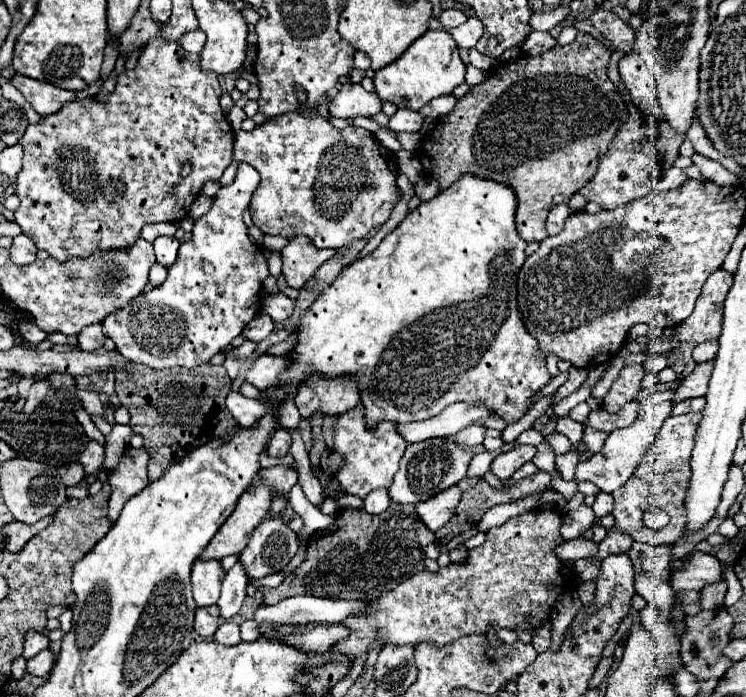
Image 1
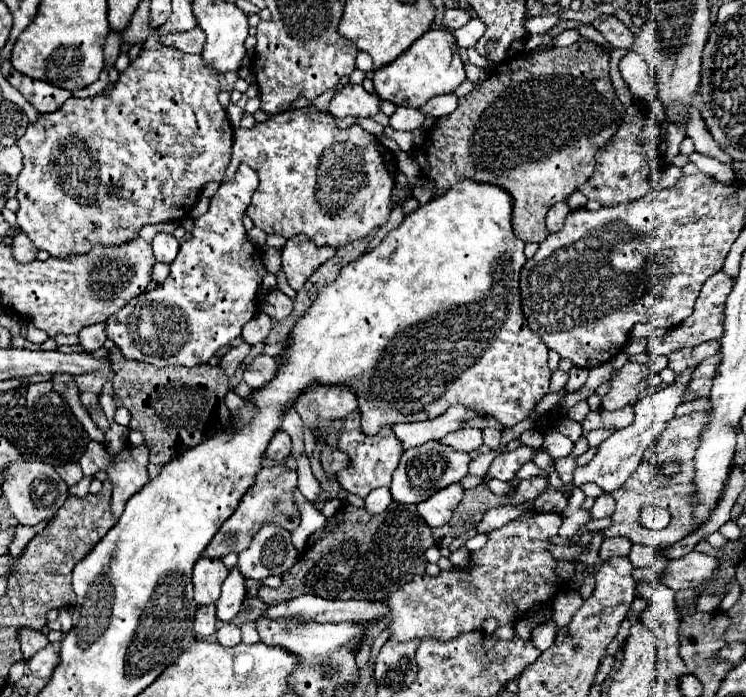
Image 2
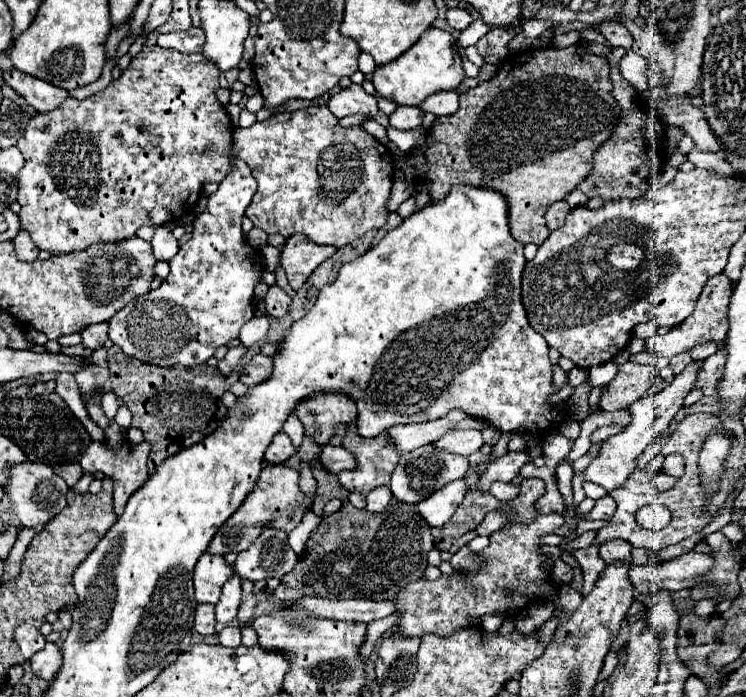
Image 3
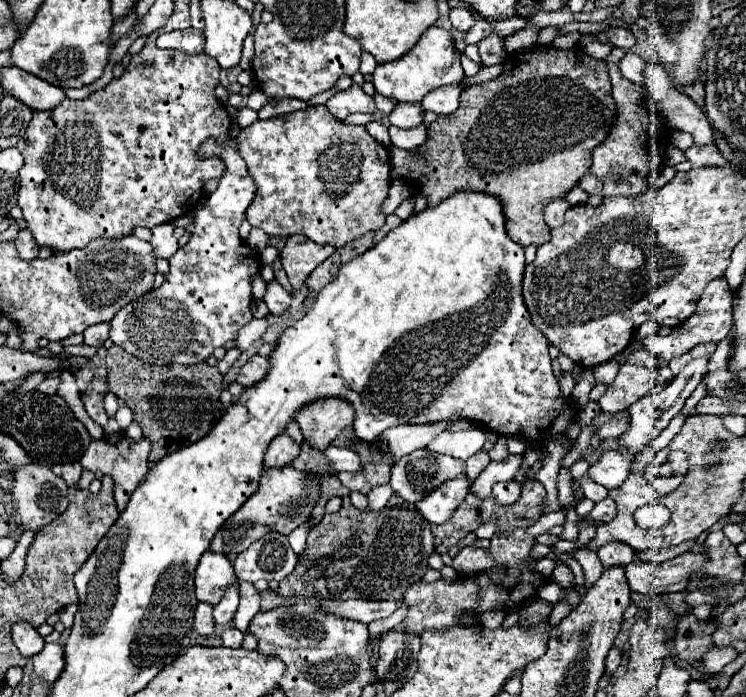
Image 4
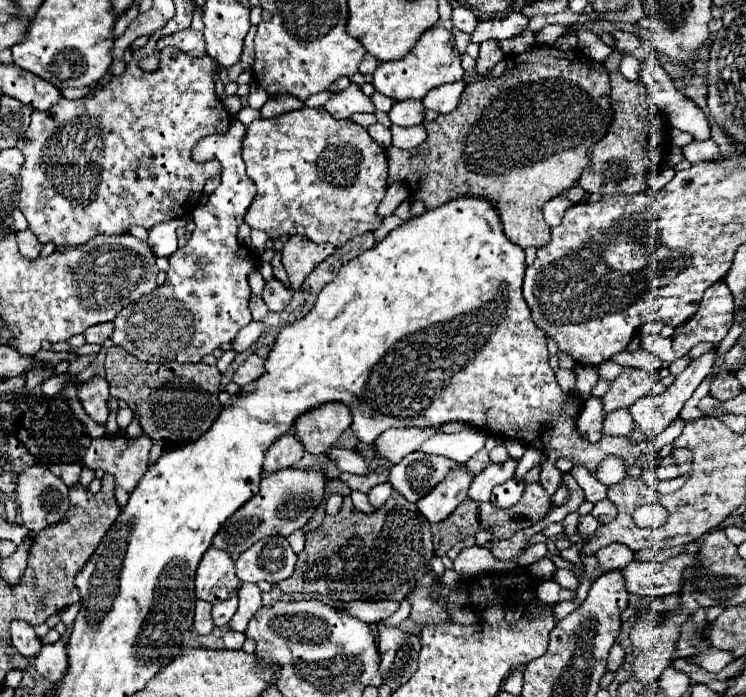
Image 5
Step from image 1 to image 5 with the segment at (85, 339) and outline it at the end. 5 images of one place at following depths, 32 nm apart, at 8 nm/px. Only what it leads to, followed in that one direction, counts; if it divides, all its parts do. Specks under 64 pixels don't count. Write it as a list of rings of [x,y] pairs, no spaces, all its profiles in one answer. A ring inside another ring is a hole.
[[[98,324],[96,328],[88,328],[84,334],[86,334],[86,342],[88,344],[104,344],[110,334],[114,330],[114,324]]]

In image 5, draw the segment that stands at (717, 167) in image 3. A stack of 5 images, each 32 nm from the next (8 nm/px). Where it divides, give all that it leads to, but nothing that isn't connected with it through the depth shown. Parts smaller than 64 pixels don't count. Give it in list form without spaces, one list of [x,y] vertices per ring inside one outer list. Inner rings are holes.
[[[694,140],[688,146],[684,146],[682,152],[684,152],[686,160],[692,162],[692,164],[698,162],[698,160],[722,160],[720,150],[718,150],[714,140],[704,140],[704,142]]]

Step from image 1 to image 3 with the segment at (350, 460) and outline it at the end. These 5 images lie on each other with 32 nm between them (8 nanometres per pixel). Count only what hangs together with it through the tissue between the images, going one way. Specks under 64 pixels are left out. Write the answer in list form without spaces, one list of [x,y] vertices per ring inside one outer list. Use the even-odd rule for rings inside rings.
[[[350,424],[342,446],[358,458],[356,470],[338,474],[338,480],[346,490],[368,496],[376,486],[390,484],[390,474],[392,468],[396,468],[398,456],[392,452],[392,444],[384,440],[384,432],[372,440],[364,440],[356,434],[356,426]]]

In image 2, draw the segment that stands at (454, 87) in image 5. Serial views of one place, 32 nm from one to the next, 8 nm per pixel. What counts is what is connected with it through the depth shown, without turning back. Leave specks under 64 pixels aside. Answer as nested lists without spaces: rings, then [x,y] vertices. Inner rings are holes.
[[[454,93],[444,94],[431,98],[420,110],[434,118],[440,118],[455,111],[458,106],[458,97]]]

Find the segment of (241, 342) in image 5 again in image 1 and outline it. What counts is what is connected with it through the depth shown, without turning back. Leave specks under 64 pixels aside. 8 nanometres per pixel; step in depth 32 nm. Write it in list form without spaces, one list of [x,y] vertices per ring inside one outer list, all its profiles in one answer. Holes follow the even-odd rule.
[[[260,312],[252,322],[248,322],[246,324],[246,328],[242,330],[242,334],[244,334],[244,338],[246,340],[250,340],[250,342],[262,342],[270,332],[272,332],[272,326],[274,326],[274,322],[272,322],[272,318],[268,316],[268,314],[264,314],[264,312]]]

